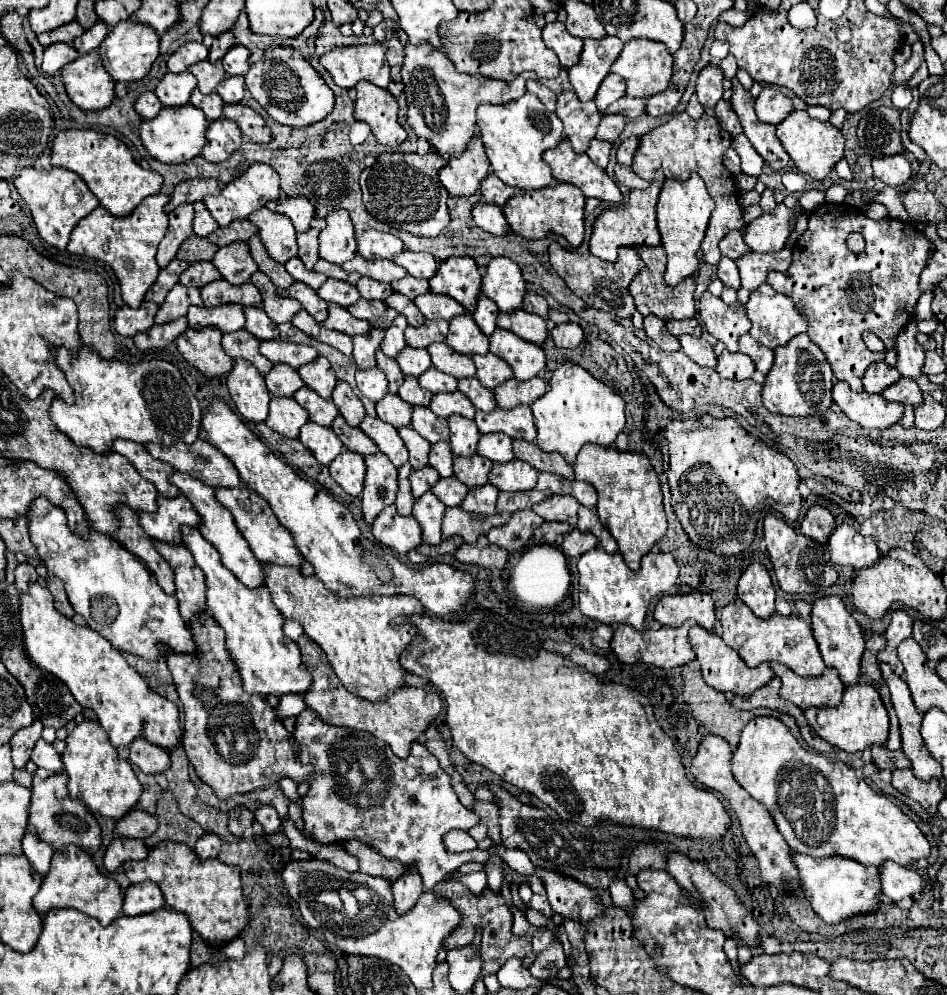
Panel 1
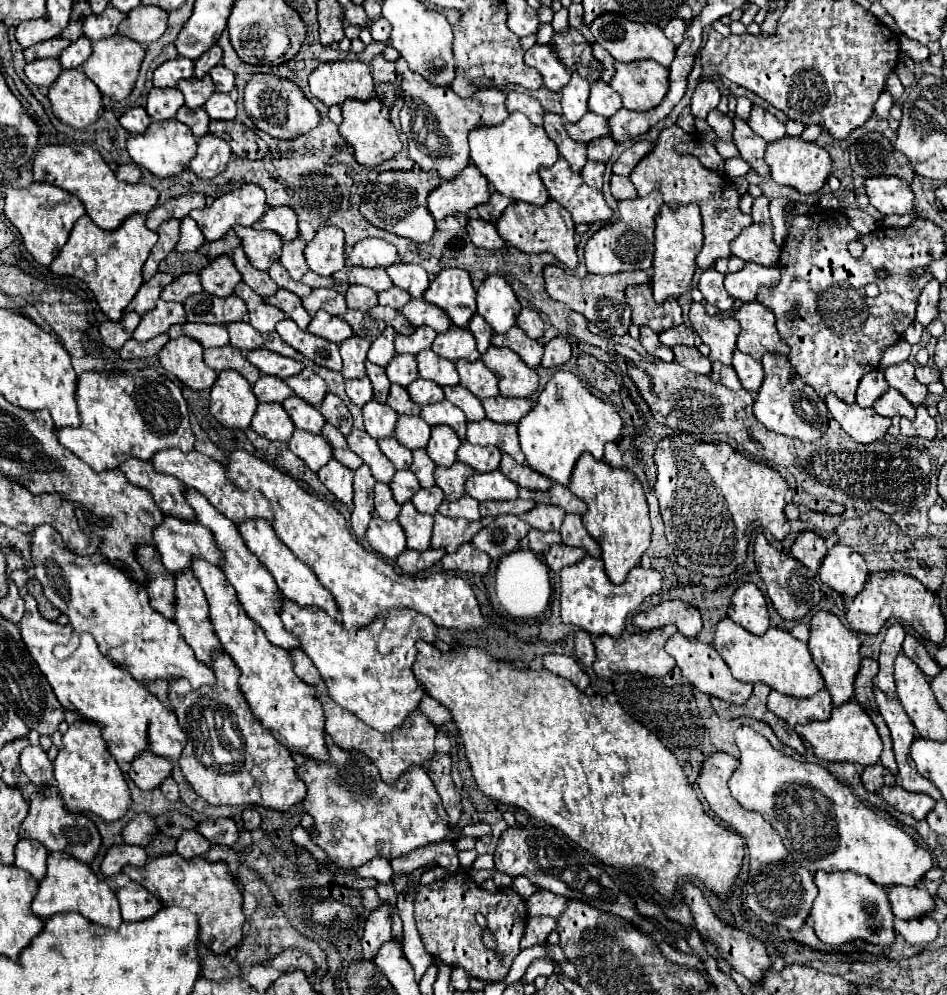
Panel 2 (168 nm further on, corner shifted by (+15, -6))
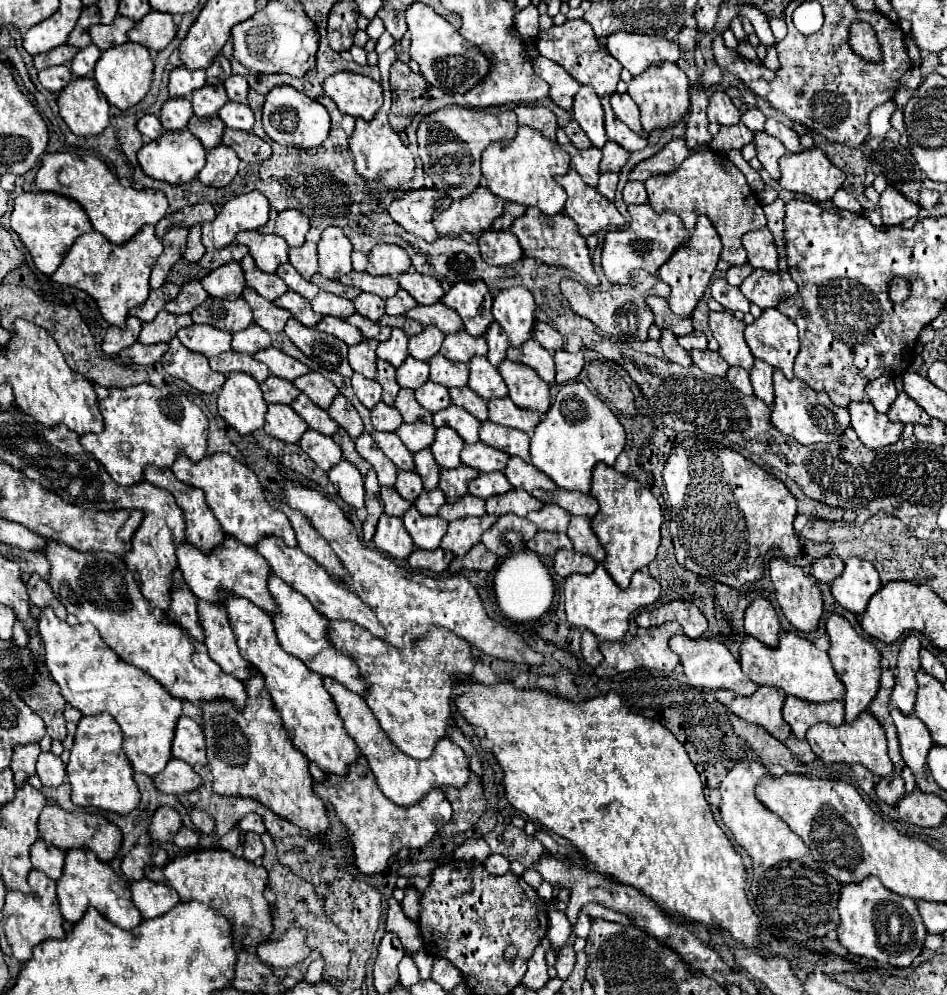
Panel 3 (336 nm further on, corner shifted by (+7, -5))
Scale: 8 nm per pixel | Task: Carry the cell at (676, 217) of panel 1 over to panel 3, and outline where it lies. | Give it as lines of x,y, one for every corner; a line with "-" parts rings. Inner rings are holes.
700,215
694,235
690,237
690,241
686,245
682,245
682,249
678,249
658,271
660,279
664,279
664,283
668,283
672,287
672,293
668,297
670,309
680,315
680,317
690,317
698,305
698,301
702,299
706,287
712,281
712,275
716,271
716,265
720,261
720,237
716,233
716,229
712,227
712,223
708,221
708,217

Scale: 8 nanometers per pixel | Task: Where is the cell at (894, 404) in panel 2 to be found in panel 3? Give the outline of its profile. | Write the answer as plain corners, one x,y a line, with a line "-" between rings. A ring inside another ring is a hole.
900,393
896,397
896,401
892,403
888,417
892,421
902,421
902,423
920,423
920,425
928,425
930,417
928,413
924,413
920,409
920,405
916,405
906,393

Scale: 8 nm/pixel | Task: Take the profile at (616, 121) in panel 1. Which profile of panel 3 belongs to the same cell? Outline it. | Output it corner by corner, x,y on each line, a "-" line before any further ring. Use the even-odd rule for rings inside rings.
608,141
608,143
604,145
604,149
602,149
600,171
602,171
602,173
608,173
608,171
612,171
612,173
620,173
622,167
626,165
628,157
630,157
630,153
628,153
626,149
620,149
620,145

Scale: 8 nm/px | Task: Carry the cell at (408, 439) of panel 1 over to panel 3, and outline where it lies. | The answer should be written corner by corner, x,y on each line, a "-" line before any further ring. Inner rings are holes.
374,431
372,433
374,441
378,443
378,447
384,451
384,455
398,467
404,471
412,471
414,469
414,457
412,453
404,447
404,443
400,441
400,437
396,433
382,433
382,431

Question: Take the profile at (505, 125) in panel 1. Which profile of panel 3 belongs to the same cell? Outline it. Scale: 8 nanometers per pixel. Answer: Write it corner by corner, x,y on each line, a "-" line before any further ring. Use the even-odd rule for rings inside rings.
520,127
518,135
502,149
500,143
492,143
482,153
482,175
486,179
486,187
504,201
522,203
526,207
538,207
546,215
558,215
564,211
566,193
556,183
554,175
568,173
570,157
556,143
546,139
542,133
530,127

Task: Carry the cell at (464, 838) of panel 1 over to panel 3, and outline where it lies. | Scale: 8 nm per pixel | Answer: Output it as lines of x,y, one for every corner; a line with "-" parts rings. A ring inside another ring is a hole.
418,951
418,953
412,953
412,959
416,961
416,965
418,965
418,969
420,969
420,979
430,979
434,957
428,955
426,951

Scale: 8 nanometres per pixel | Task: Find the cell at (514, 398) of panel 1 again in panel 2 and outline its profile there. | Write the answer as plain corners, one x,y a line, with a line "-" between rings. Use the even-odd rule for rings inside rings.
484,398
482,400
486,418
494,422
512,422
516,424
522,416
526,416
532,410
532,402
528,398

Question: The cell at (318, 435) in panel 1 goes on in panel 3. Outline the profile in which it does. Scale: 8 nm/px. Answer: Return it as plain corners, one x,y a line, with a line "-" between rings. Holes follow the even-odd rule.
308,429
302,435
300,447
322,471
330,471
342,459
340,447
332,441
332,437
326,437
314,429

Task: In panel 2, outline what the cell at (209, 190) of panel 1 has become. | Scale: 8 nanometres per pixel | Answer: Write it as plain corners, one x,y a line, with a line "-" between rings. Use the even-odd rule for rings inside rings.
192,192
192,194
184,194
184,196
170,198
168,202
160,204
152,212
148,212
146,226
150,230
158,230
158,226
164,220
168,220
168,218
184,218
184,216
190,214
190,210
202,208
204,204
206,204
206,196
202,192

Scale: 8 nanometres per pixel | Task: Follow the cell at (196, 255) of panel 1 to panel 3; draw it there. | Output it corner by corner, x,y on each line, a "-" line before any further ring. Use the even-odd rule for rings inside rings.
180,259
180,261
170,269
166,281
168,281
168,283
176,283
176,285
184,285
184,283
188,283
188,281
200,281
200,279
204,279
208,273
210,273
210,271
204,269
204,267
200,267
198,263
190,263
190,261
186,261
186,259

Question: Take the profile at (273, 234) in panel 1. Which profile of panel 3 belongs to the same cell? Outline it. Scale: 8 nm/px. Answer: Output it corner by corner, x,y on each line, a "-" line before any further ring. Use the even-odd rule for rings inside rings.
244,231
236,235
236,243
246,245
256,265
264,273
274,273
278,265
288,261
288,243
278,235
262,235
258,231

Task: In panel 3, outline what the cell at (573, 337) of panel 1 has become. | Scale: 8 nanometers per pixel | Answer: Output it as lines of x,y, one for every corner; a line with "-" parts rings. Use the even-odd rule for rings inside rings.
560,349
560,351
554,353
554,361
556,361
556,383
558,385
576,381
576,377
580,375
580,371
584,367
582,351
568,353
568,351

